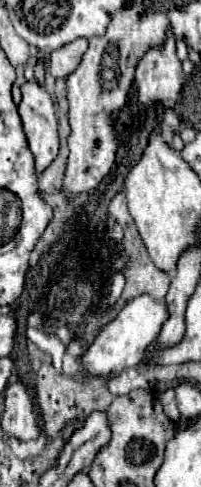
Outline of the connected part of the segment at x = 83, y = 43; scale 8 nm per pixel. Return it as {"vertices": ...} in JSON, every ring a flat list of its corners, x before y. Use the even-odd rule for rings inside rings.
{"vertices":[[77,39,57,51,51,53,51,67,49,73,55,79,65,79,69,73,73,73,73,69,77,69,77,65,81,63,81,57,87,49,87,39]]}

